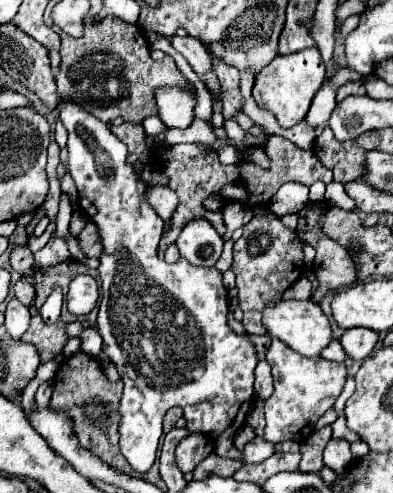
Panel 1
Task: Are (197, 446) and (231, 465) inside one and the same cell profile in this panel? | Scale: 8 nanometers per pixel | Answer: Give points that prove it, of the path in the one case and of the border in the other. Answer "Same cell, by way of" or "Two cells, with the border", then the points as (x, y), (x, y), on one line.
Two cells, with the border (192, 472), (205, 458), (207, 458), (207, 456), (210, 456), (212, 453)

